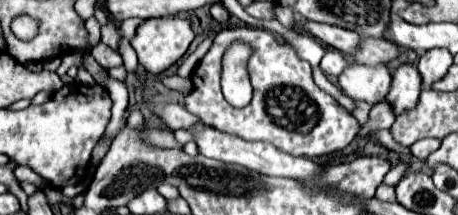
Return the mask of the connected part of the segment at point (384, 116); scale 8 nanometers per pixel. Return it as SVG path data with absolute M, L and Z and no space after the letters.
M382 100L378 104L372 106L370 110L370 120L368 124L360 130L360 136L370 136L372 130L382 130L382 128L390 128L396 120L396 114L394 114L394 108L390 102Z

